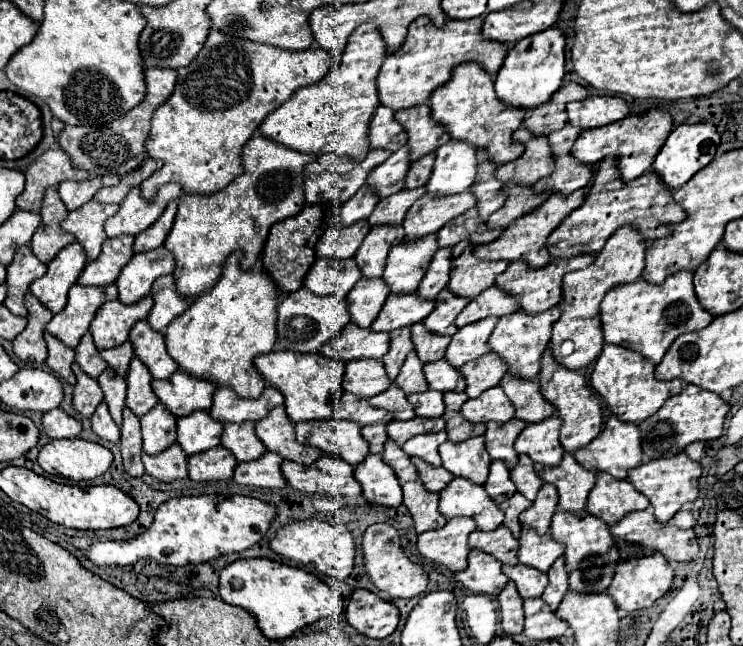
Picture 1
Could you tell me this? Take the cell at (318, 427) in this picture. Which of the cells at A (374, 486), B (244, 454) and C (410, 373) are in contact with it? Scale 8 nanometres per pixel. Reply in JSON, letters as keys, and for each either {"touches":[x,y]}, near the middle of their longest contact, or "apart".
{"A":{"touches":[362,460]},"B":"apart","C":"apart"}

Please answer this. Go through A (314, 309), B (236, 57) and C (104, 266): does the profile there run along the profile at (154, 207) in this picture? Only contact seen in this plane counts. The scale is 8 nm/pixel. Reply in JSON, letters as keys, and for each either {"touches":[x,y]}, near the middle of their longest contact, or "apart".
{"A":"apart","B":{"touches":[158,189]},"C":{"touches":[121,234]}}

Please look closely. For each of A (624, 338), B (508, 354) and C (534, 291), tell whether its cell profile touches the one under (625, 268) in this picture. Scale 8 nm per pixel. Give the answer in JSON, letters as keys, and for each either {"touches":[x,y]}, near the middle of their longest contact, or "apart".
{"A":{"touches":[601,302]},"B":{"touches":[553,324]},"C":{"touches":[572,271]}}

